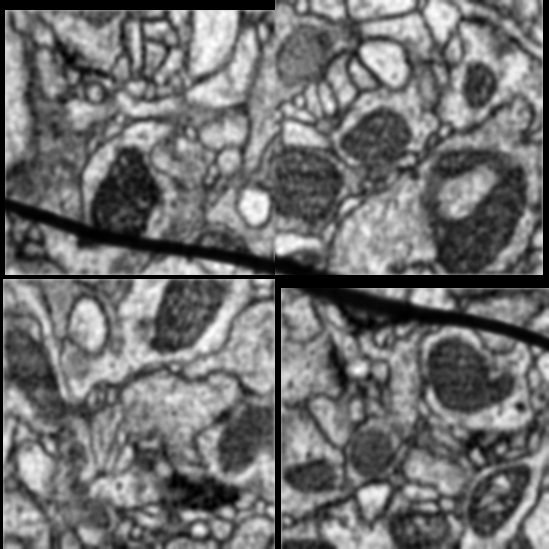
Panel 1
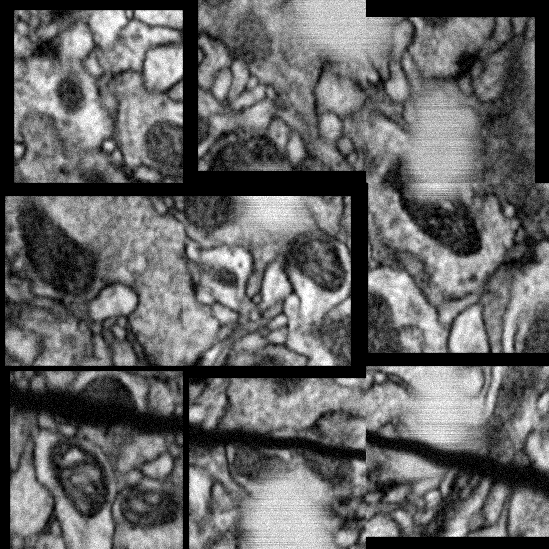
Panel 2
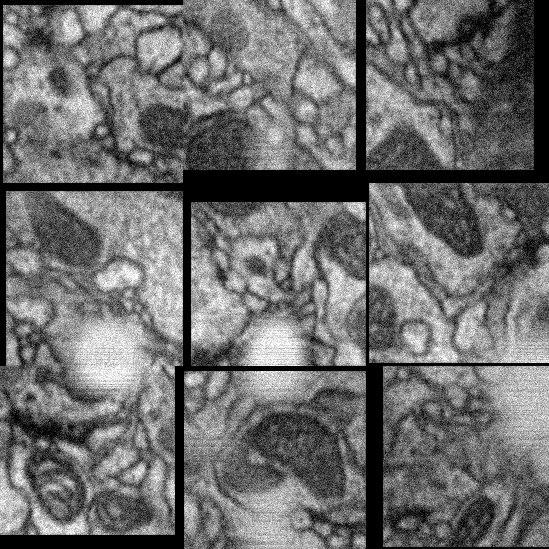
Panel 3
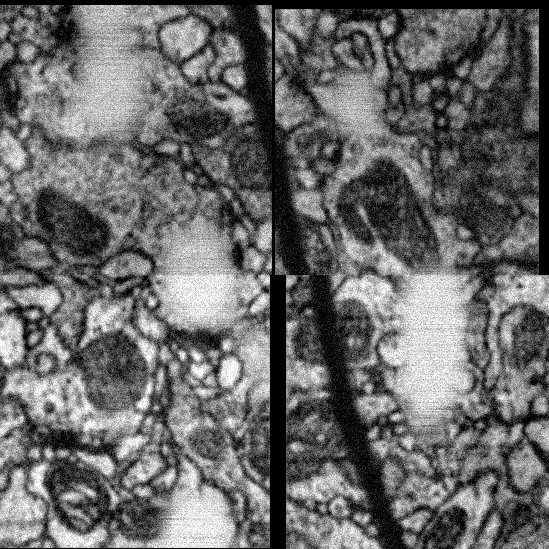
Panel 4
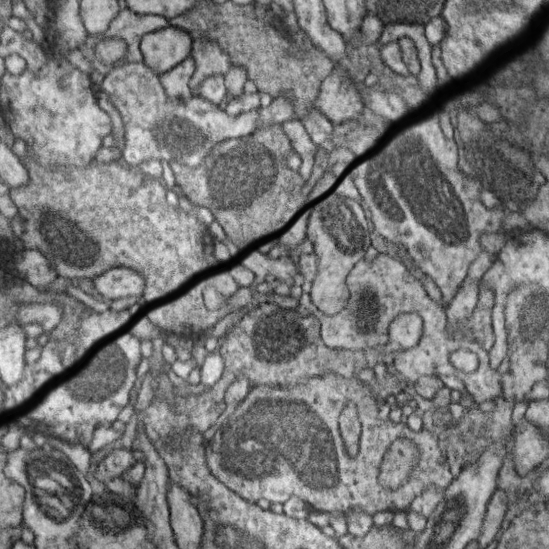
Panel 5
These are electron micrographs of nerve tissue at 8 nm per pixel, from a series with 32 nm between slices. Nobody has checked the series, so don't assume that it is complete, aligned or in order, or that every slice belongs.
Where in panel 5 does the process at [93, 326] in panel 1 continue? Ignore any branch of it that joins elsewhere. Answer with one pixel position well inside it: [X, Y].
[464, 302]

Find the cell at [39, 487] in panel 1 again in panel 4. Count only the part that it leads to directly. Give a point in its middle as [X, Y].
[526, 467]

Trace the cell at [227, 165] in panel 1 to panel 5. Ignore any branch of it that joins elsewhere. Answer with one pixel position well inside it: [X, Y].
[315, 124]

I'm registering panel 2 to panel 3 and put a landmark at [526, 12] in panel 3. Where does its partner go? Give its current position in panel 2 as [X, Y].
[525, 48]

